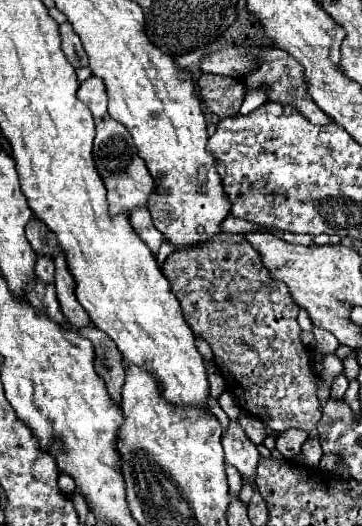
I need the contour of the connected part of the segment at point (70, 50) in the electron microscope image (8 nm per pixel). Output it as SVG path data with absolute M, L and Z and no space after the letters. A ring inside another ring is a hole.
M65 22L59 26L61 30L61 40L63 40L63 52L67 56L67 60L75 66L75 68L81 68L81 66L87 66L87 54L83 50L83 44L81 44L81 38L73 32L71 24Z

